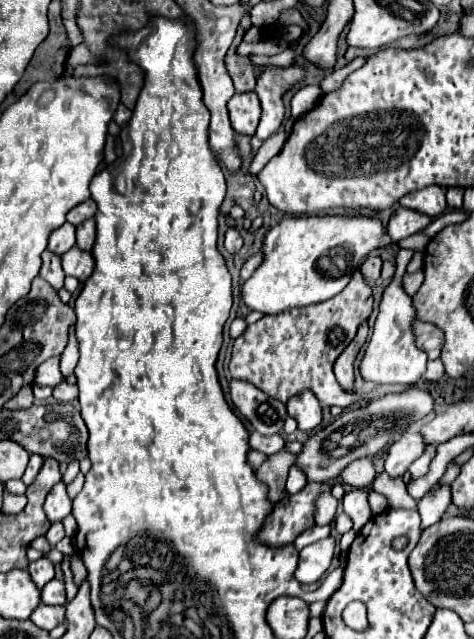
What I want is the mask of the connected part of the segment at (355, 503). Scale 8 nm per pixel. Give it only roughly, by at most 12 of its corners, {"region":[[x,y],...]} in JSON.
{"region":[[354,488],[342,498],[356,532],[372,518],[368,492]]}

